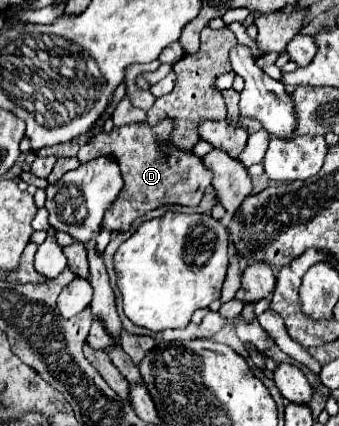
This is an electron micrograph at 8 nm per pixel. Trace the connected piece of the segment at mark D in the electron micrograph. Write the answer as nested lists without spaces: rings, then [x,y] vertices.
[[[163,120],[159,128],[149,128],[149,124],[129,124],[123,128],[113,128],[111,134],[101,132],[91,138],[79,152],[79,162],[89,162],[99,156],[113,156],[121,168],[121,176],[125,180],[123,192],[119,200],[109,208],[105,216],[105,228],[113,232],[127,232],[131,224],[149,210],[169,204],[181,206],[197,206],[211,186],[211,172],[203,168],[203,162],[193,152],[173,152],[171,156],[163,156],[159,152],[159,140],[171,132],[171,120]]]

